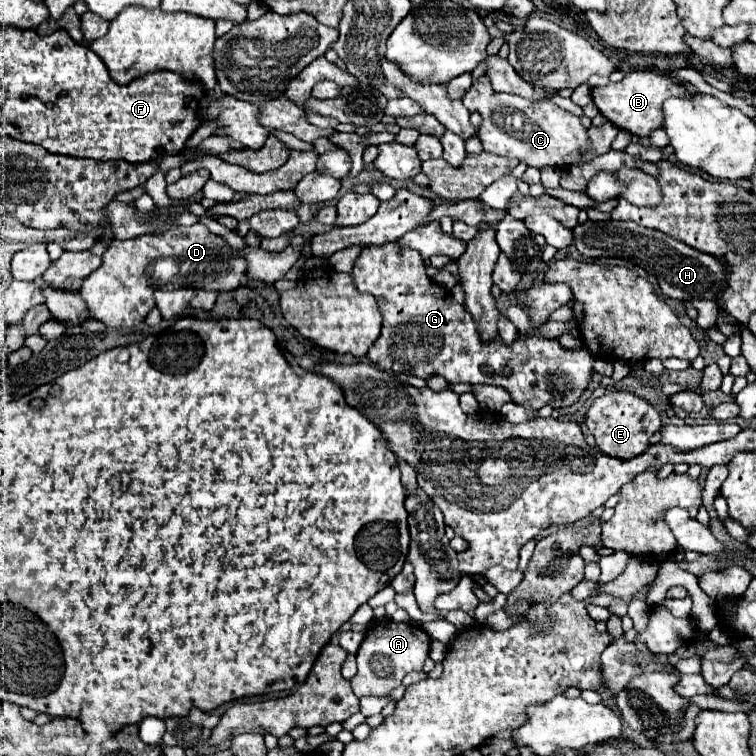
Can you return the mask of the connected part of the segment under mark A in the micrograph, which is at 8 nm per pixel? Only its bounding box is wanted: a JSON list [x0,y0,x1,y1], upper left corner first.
[351,621,429,698]

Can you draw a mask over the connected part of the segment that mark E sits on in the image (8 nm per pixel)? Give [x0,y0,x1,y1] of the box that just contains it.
[585,389,661,459]

